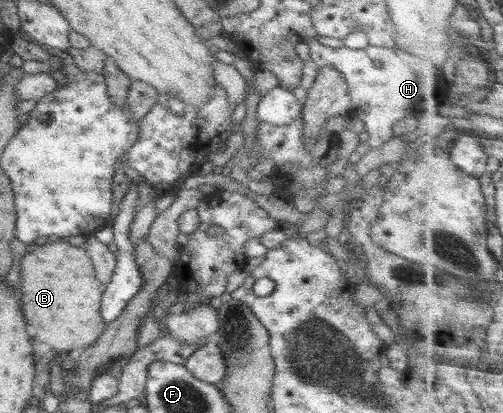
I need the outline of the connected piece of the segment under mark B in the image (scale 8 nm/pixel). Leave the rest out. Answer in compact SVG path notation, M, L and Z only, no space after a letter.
M48 239L42 244L36 244L36 248L20 260L20 270L22 276L19 276L21 281L18 287L21 310L33 339L46 343L54 352L66 350L76 354L84 347L92 346L106 330L107 324L100 316L105 285L96 278L93 262L84 249L68 243L65 239Z

